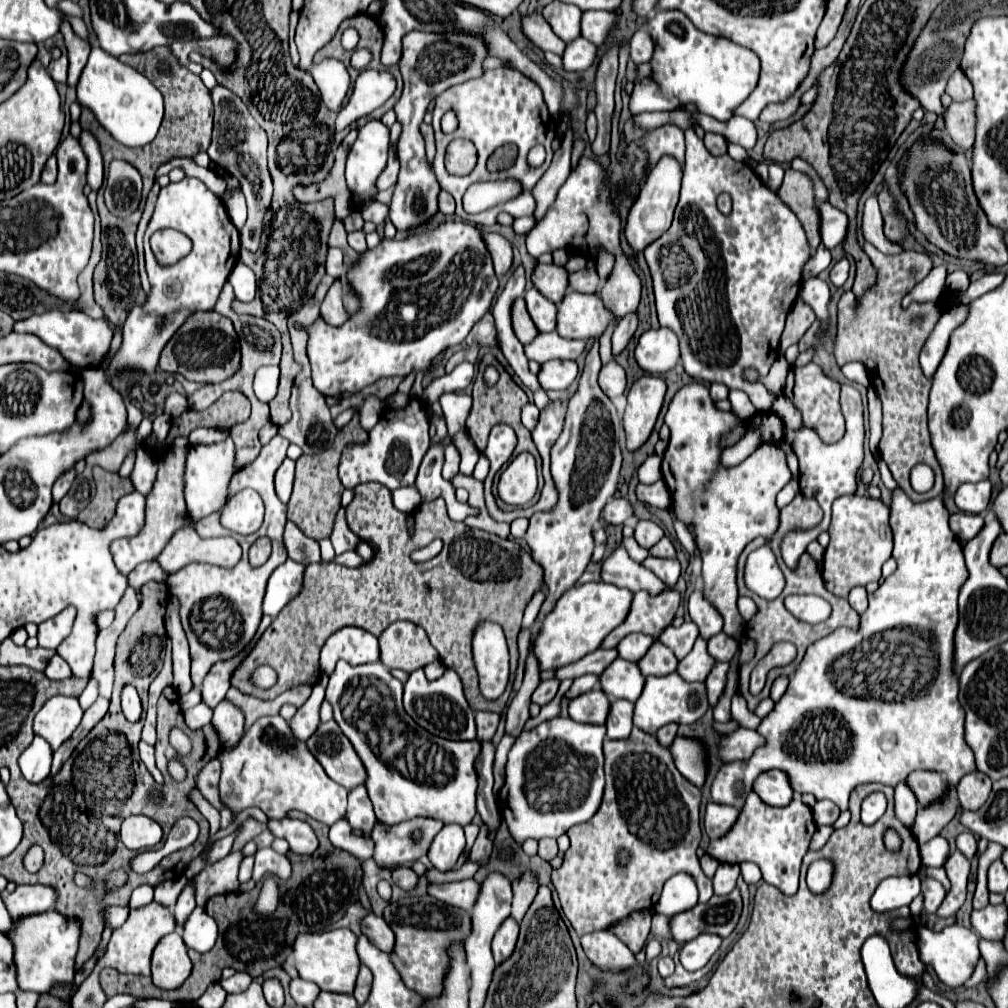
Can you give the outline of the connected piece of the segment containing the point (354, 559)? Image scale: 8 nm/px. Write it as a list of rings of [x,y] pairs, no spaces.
[[[351,550],[351,552],[345,552],[345,554],[335,556],[335,558],[333,558],[333,562],[335,562],[335,564],[345,564],[345,566],[361,566],[361,564],[363,564],[363,560],[361,560],[359,556],[355,556],[355,552],[353,552],[353,550]]]

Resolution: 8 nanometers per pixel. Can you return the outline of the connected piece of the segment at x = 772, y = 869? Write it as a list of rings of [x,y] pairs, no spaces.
[[[751,792],[745,798],[743,808],[739,810],[739,818],[725,836],[711,840],[707,854],[725,864],[741,864],[745,860],[755,862],[767,884],[777,886],[783,894],[795,894],[799,882],[801,860],[809,848],[809,840],[815,834],[817,826],[813,822],[811,808],[803,804],[800,794],[794,794],[793,802],[785,808],[763,806],[759,798]]]

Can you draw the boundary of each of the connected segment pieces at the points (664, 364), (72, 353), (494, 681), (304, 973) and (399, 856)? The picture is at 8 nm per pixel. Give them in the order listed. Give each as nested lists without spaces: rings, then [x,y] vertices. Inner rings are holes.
[[[657,328],[641,334],[635,358],[639,366],[649,374],[665,374],[679,362],[679,342],[671,330]]]
[[[49,310],[43,312],[43,314],[35,314],[27,320],[15,322],[15,330],[17,332],[27,332],[27,334],[37,334],[45,344],[57,348],[63,354],[63,358],[75,368],[89,366],[89,350],[91,350],[91,366],[99,368],[107,350],[109,350],[111,338],[113,338],[113,328],[111,328],[107,318],[93,320],[79,310],[71,310],[71,312]]]
[[[487,620],[479,622],[473,632],[471,648],[481,694],[483,698],[497,700],[509,682],[509,650],[503,628]]]
[[[329,930],[329,932],[305,932],[299,934],[293,942],[293,956],[295,956],[295,968],[299,972],[299,978],[315,982],[321,990],[327,992],[341,992],[341,994],[351,994],[355,980],[357,980],[357,970],[361,966],[355,950],[357,936],[347,930]]]
[[[411,818],[395,826],[375,822],[373,832],[371,832],[371,838],[375,842],[373,860],[383,868],[411,864],[427,854],[435,834],[441,828],[443,828],[443,822],[433,820],[433,818]],[[417,828],[423,830],[423,838],[419,844],[413,844],[411,832]]]

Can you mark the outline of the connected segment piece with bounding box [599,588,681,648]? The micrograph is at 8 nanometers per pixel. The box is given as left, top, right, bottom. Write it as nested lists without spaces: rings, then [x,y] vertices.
[[[671,588],[663,590],[657,598],[649,598],[649,594],[637,592],[633,596],[629,614],[623,620],[623,624],[617,626],[611,634],[607,634],[599,648],[615,648],[621,638],[633,632],[641,632],[657,638],[673,622],[679,604],[681,604],[681,596]]]

